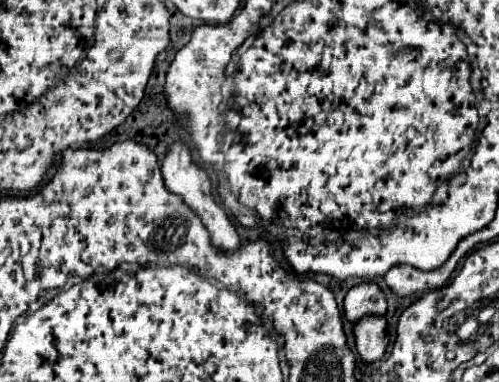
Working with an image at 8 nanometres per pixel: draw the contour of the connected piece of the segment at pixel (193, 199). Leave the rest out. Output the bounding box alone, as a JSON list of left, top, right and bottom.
[161,143,241,251]

